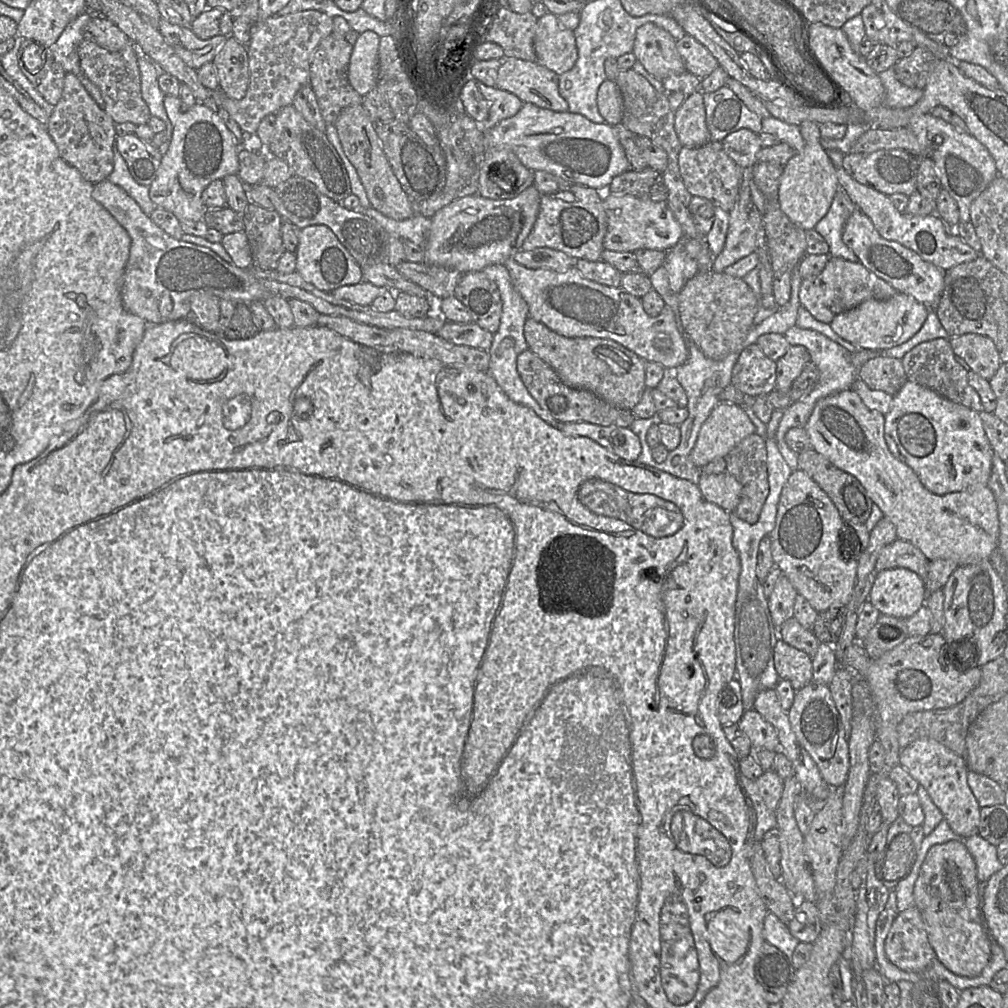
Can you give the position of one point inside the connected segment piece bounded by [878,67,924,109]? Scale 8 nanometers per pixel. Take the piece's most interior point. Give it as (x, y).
(897, 95)

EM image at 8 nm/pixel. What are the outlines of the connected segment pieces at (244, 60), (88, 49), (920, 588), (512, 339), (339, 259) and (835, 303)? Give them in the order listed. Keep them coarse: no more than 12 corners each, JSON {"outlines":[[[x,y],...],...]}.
{"outlines":[[[228,36],[212,63],[219,89],[246,95],[247,45]],[[88,39],[82,73],[116,124],[147,124],[134,44],[110,51]],[[907,568],[876,575],[868,602],[907,619],[925,605],[923,577]],[[503,264],[482,272],[497,284],[500,326],[488,349],[489,373],[512,401],[558,423],[528,392],[517,357],[528,349],[528,305]],[[327,226],[301,229],[296,272],[321,291],[364,281]],[[830,257],[802,279],[818,321],[898,293],[861,262]]]}

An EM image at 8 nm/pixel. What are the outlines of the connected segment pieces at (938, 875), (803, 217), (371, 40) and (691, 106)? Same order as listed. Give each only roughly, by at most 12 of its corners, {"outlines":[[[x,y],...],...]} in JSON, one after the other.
{"outlines":[[[933,845],[913,897],[936,958],[978,976],[991,947],[976,865]],[[803,121],[801,152],[784,166],[781,210],[803,230],[828,212],[837,170],[819,124]],[[361,33],[348,80],[361,96],[377,86],[380,36]],[[702,91],[677,109],[674,130],[684,147],[710,141]]]}

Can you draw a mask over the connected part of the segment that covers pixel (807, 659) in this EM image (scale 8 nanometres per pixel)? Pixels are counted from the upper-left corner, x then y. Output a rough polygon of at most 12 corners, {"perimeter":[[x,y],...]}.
{"perimeter":[[779,638],[774,666],[795,691],[813,680],[812,657]]}

